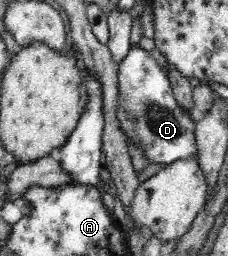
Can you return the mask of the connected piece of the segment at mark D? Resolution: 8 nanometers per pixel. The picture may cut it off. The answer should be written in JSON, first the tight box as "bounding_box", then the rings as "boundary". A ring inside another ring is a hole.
{"bounding_box":[117,47,198,163],"boundary":[[[130,47],[125,61],[119,65],[119,109],[117,118],[125,137],[135,140],[154,163],[198,160],[195,140],[197,116],[191,116],[175,98],[171,84],[153,56],[139,47]]]}

